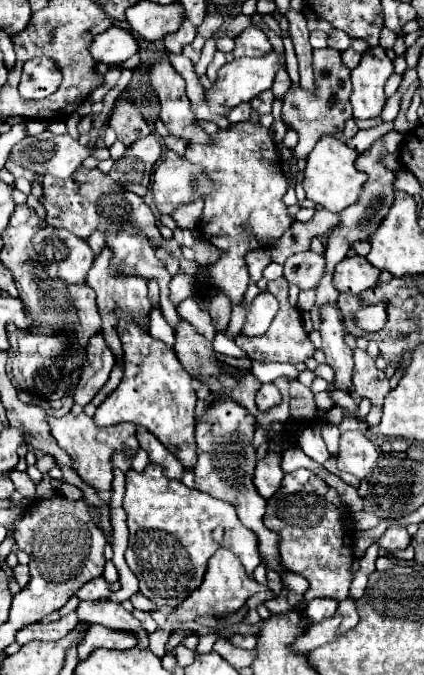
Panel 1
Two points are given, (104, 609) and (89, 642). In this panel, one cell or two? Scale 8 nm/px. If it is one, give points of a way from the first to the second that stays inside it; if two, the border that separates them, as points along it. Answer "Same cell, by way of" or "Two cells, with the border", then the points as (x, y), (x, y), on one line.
Two cells, with the border (89, 624), (100, 624), (110, 629), (131, 631), (138, 638), (138, 646)

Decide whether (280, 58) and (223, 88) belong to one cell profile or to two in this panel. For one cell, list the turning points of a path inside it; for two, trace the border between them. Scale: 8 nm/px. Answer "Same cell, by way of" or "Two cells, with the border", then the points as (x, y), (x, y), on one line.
Same cell, by way of (250, 68)

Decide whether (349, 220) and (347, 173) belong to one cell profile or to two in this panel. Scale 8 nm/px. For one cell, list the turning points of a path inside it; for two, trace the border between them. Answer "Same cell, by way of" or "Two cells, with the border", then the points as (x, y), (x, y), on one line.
Two cells, with the border (339, 213), (349, 208), (350, 205), (353, 205), (358, 200), (363, 186), (366, 184), (367, 175), (358, 171), (357, 166), (355, 166), (359, 156)

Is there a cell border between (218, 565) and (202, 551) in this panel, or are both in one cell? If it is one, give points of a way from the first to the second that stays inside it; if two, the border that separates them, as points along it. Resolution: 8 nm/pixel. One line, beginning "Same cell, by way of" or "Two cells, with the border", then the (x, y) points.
Two cells, with the border (176, 608), (202, 584), (207, 562), (223, 546), (239, 557), (246, 573), (252, 576)

